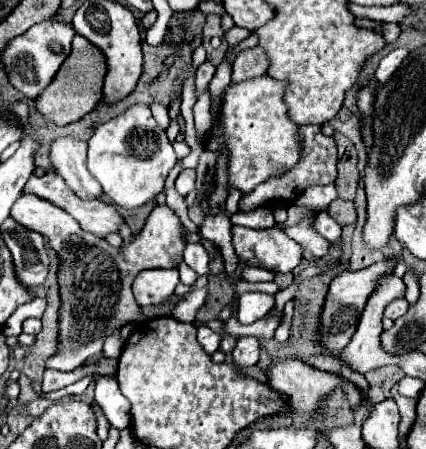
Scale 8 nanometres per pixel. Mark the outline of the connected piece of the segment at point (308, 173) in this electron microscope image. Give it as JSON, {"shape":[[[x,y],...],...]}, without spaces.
{"shape":[[[301,126],[301,140],[303,140],[303,156],[301,156],[301,162],[289,172],[289,174],[283,174],[279,178],[271,178],[269,182],[263,182],[261,186],[257,186],[257,190],[253,190],[253,194],[245,194],[239,202],[239,210],[241,212],[249,212],[249,210],[255,210],[267,202],[273,202],[273,200],[281,200],[283,204],[293,204],[293,200],[297,198],[297,194],[313,184],[329,184],[329,182],[335,182],[337,178],[337,146],[335,146],[335,140],[333,138],[327,138],[321,134],[321,126]]]}

